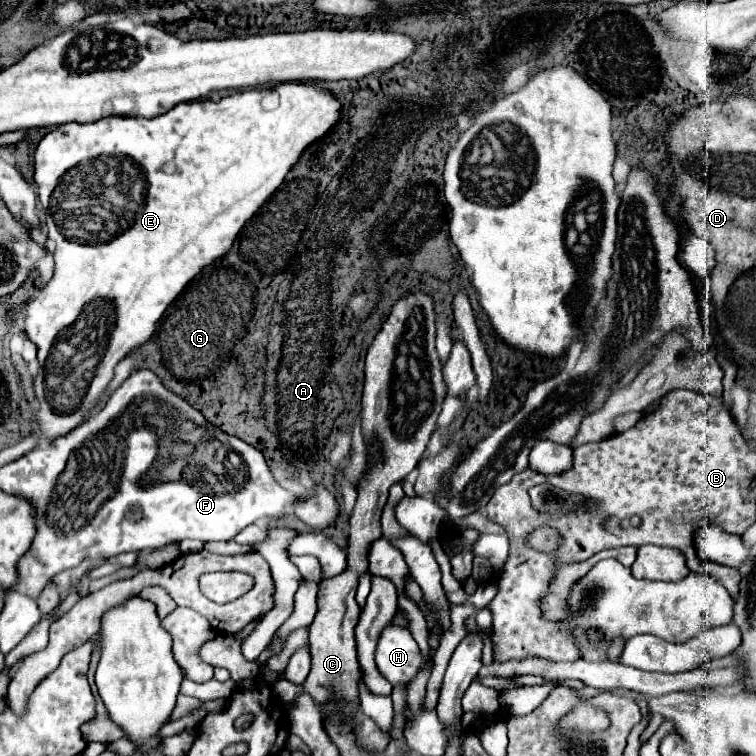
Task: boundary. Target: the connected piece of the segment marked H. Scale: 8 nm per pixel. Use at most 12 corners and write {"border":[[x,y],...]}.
{"border":[[387,624],[375,662],[391,686],[433,666],[409,630]]}

